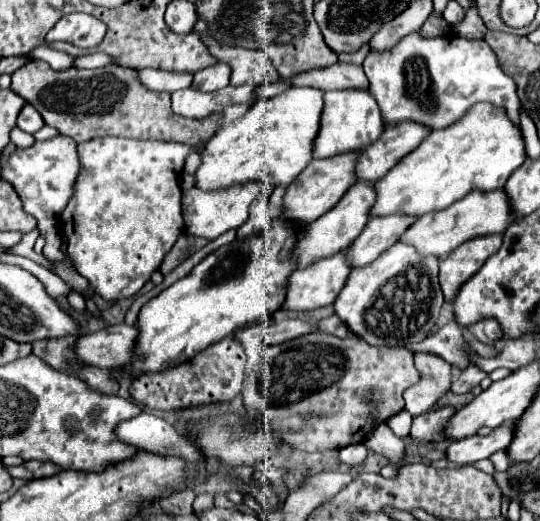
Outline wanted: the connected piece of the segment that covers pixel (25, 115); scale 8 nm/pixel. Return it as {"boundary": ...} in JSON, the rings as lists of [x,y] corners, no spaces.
{"boundary":[[[26,104],[26,106],[20,110],[20,116],[18,116],[16,126],[18,126],[20,130],[28,132],[28,134],[34,134],[34,132],[38,132],[38,130],[44,126],[44,120],[42,120],[42,116],[36,112],[34,106]]]}

